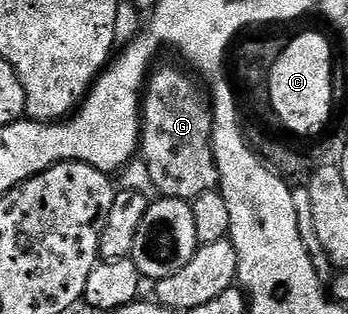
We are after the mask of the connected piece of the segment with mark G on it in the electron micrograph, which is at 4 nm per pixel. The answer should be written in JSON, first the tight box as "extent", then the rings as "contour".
{"extent":[139,68,220,200],"contour":[[[160,68],[149,75],[146,95],[142,100],[142,123],[140,125],[139,159],[150,170],[150,182],[154,182],[157,193],[169,200],[198,198],[198,194],[217,191],[220,183],[218,166],[212,149],[212,113],[210,100],[204,92],[180,68]]]}

